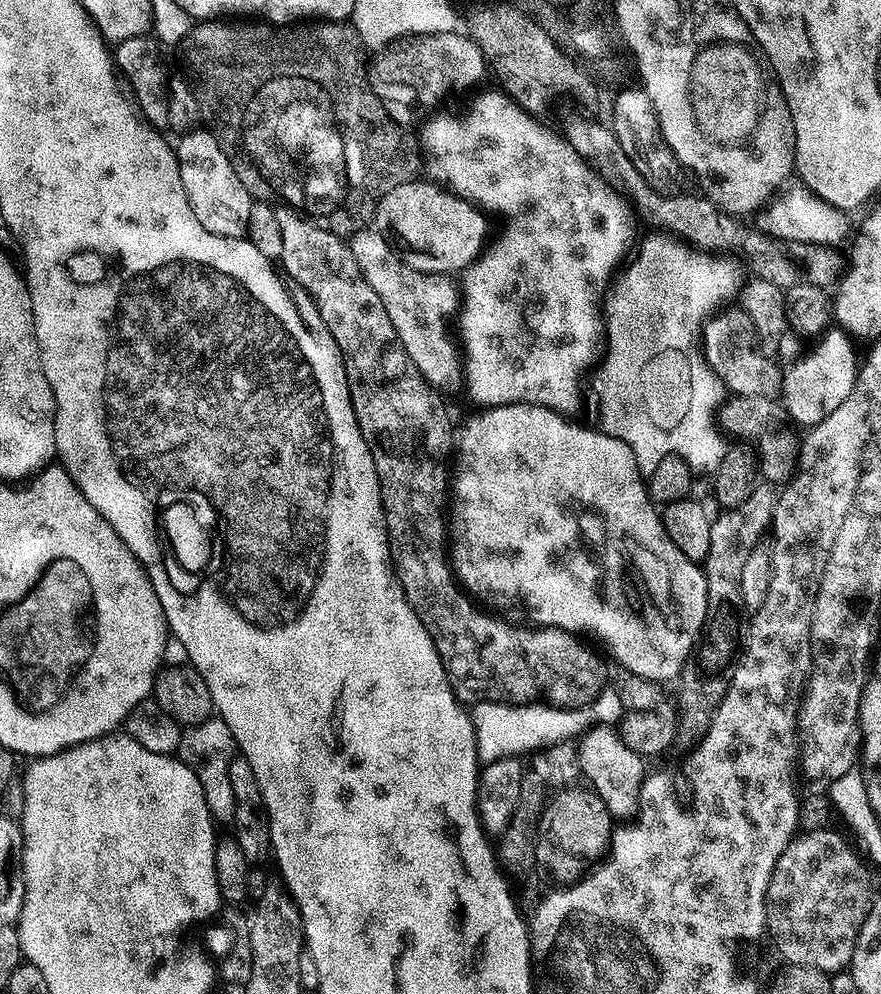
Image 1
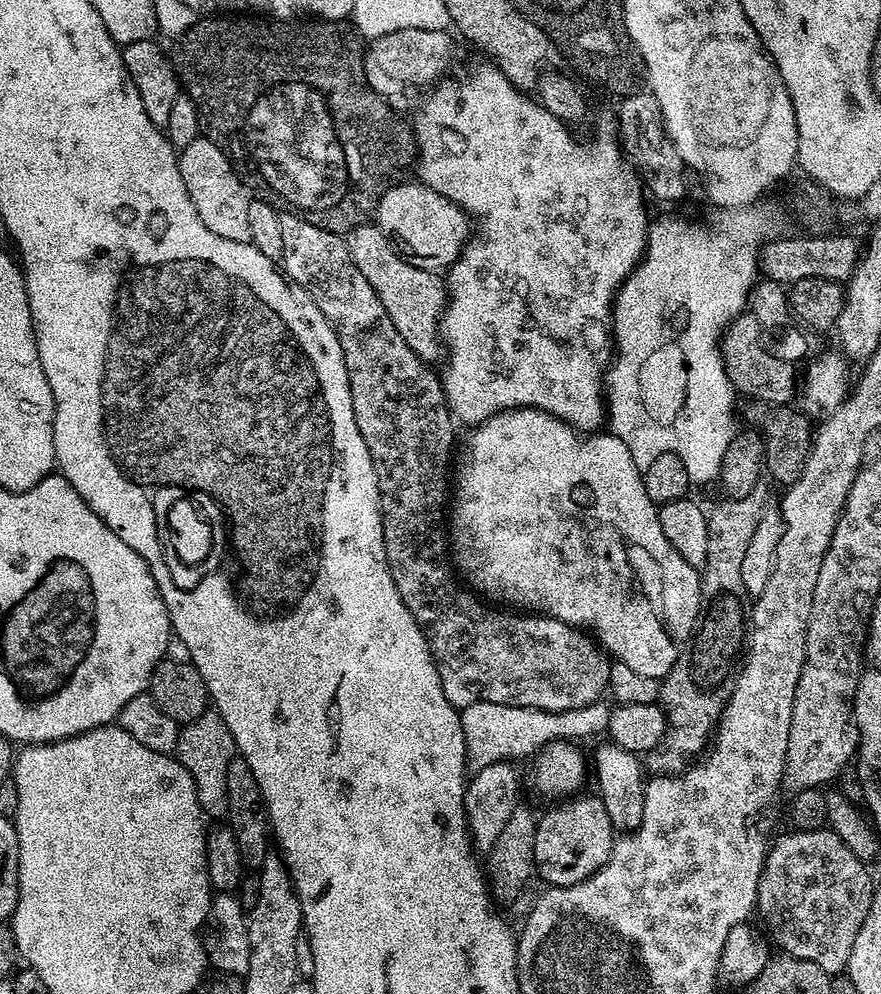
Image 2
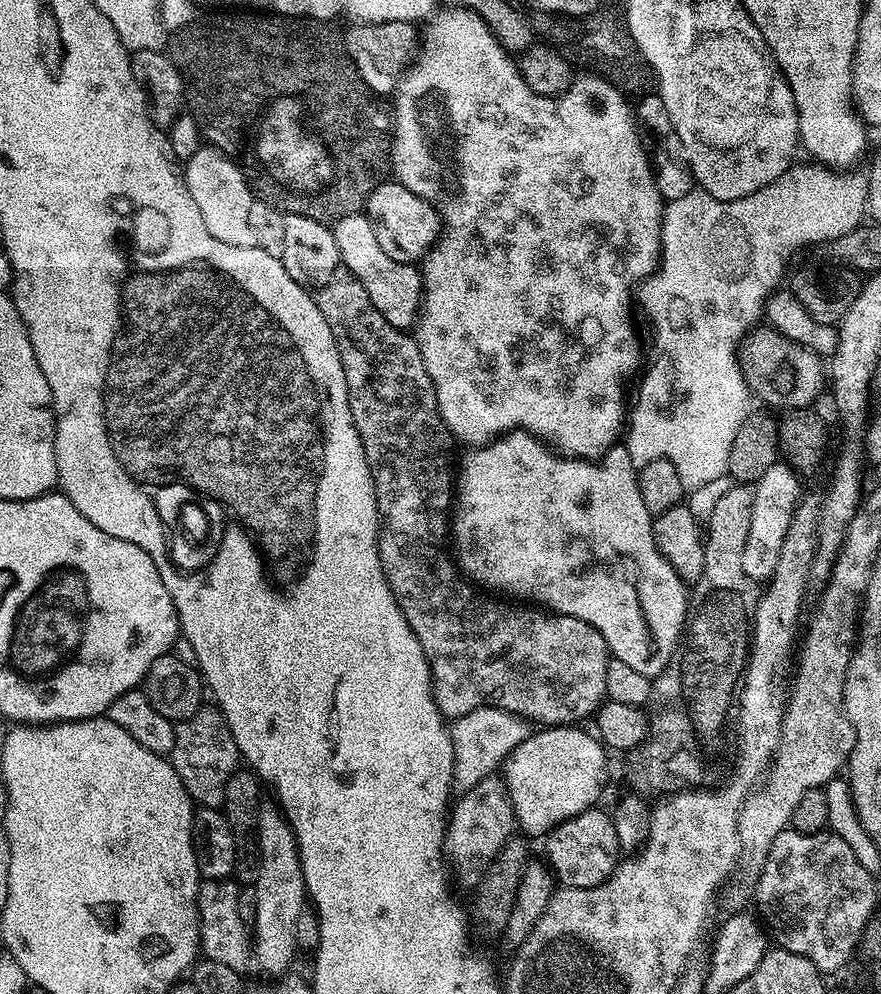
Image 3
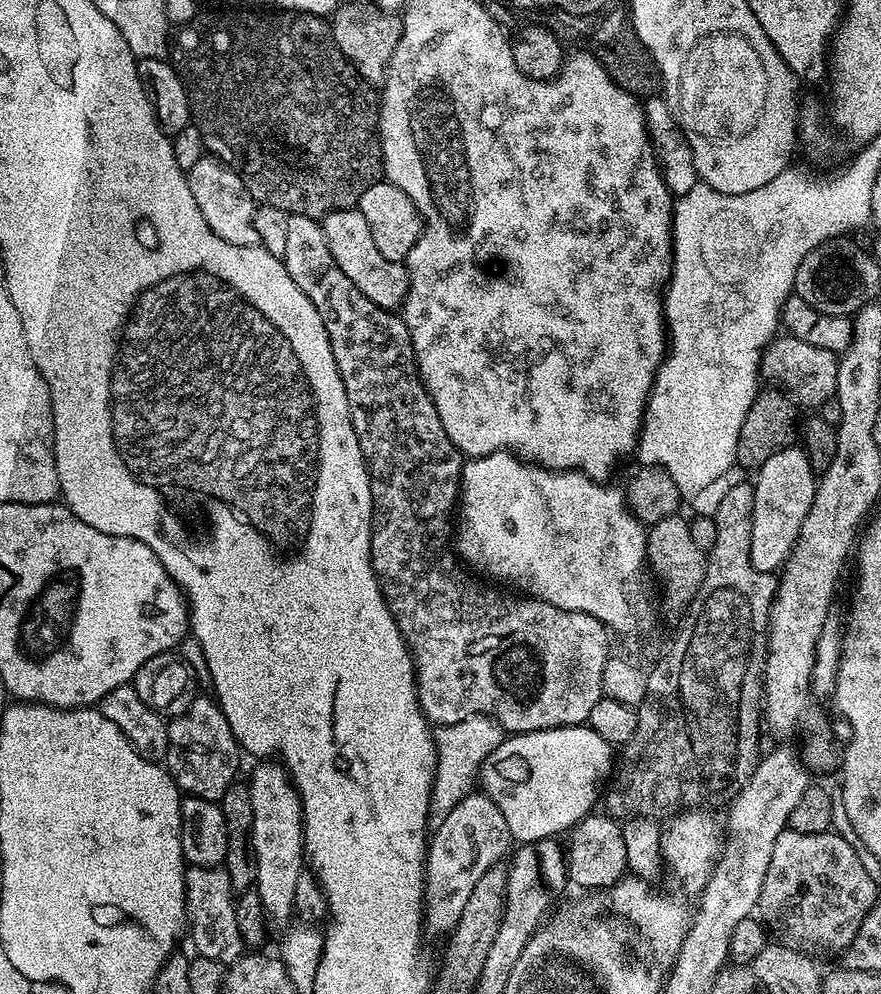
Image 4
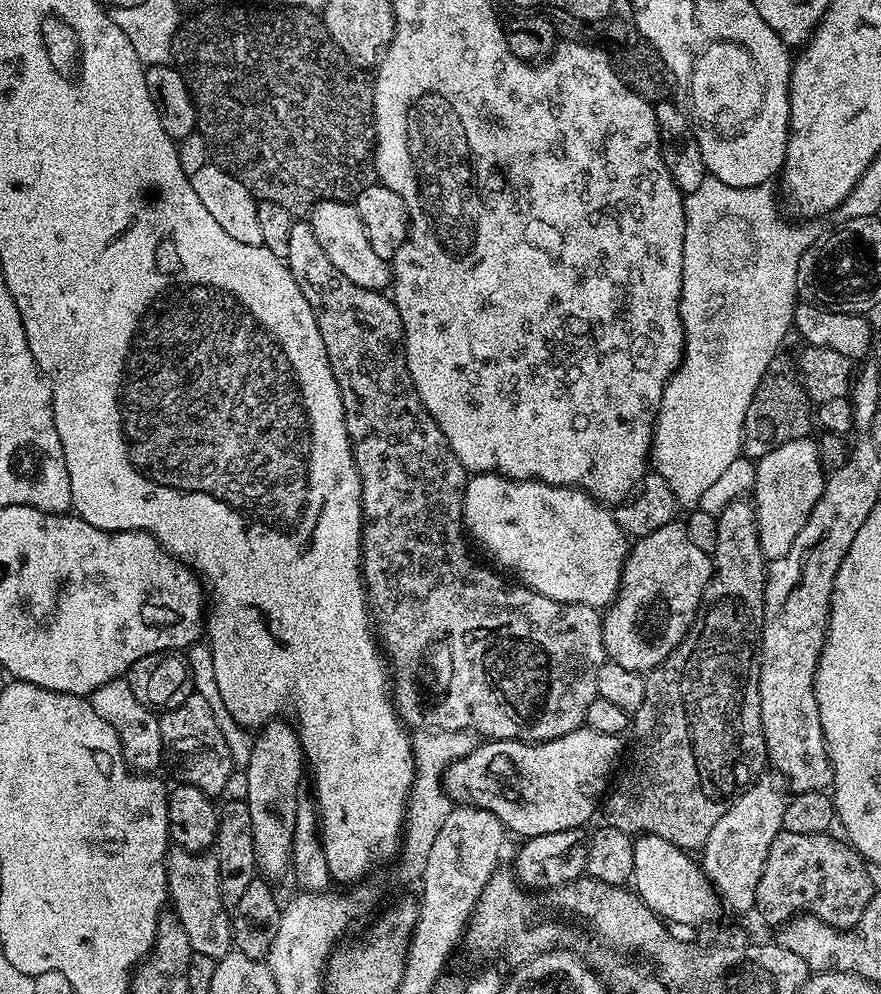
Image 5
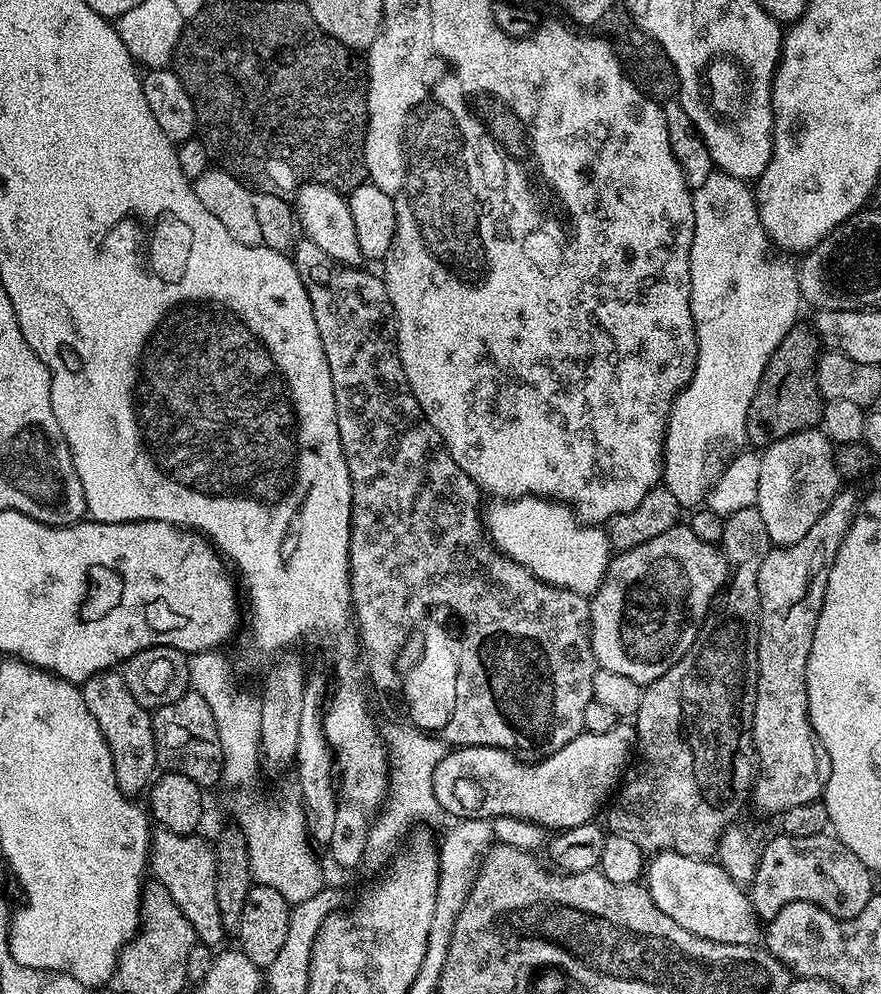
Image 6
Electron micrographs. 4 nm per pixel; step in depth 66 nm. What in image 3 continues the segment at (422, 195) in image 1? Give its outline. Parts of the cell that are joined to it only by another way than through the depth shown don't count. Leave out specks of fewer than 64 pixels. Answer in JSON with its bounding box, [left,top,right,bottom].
[366,182,442,264]

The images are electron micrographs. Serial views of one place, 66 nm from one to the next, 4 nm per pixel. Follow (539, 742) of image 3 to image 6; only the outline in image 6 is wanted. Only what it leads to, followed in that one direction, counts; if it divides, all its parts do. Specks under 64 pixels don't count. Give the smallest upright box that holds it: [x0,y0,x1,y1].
[434,722,633,830]

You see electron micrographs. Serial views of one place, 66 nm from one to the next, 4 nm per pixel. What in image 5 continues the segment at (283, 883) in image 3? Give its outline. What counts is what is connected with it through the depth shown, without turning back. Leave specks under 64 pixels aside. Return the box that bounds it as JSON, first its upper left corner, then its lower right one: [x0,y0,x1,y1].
[242,718,306,877]

